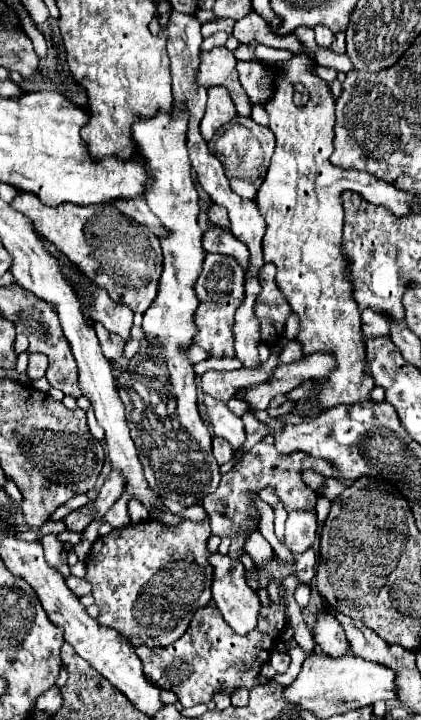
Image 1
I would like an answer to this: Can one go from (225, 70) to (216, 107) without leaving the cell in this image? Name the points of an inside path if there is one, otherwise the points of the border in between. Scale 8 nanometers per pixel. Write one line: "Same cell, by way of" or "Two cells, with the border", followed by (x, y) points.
Two cells, with the border (208, 90), (216, 86), (218, 88), (225, 88), (229, 92), (229, 95), (233, 100), (234, 108), (236, 108), (238, 116)

